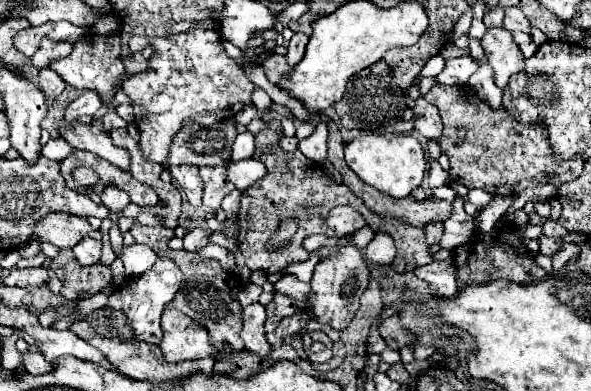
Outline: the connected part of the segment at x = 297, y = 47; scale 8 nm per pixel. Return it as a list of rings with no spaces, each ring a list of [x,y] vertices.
[[[294,34],[292,36],[292,40],[288,44],[288,52],[286,52],[286,60],[288,60],[290,68],[294,68],[302,60],[302,56],[306,52],[306,44],[308,44],[308,38],[304,34]]]

